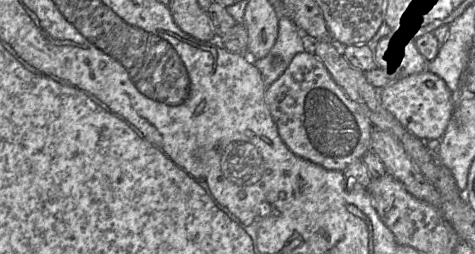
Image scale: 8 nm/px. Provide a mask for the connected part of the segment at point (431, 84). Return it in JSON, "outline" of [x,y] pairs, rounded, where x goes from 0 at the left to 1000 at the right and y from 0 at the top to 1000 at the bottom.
{"outline":[[[899,280],[840,299],[827,331],[798,358],[804,417],[867,531],[888,555],[928,547],[954,441],[952,362],[918,291]]]}

